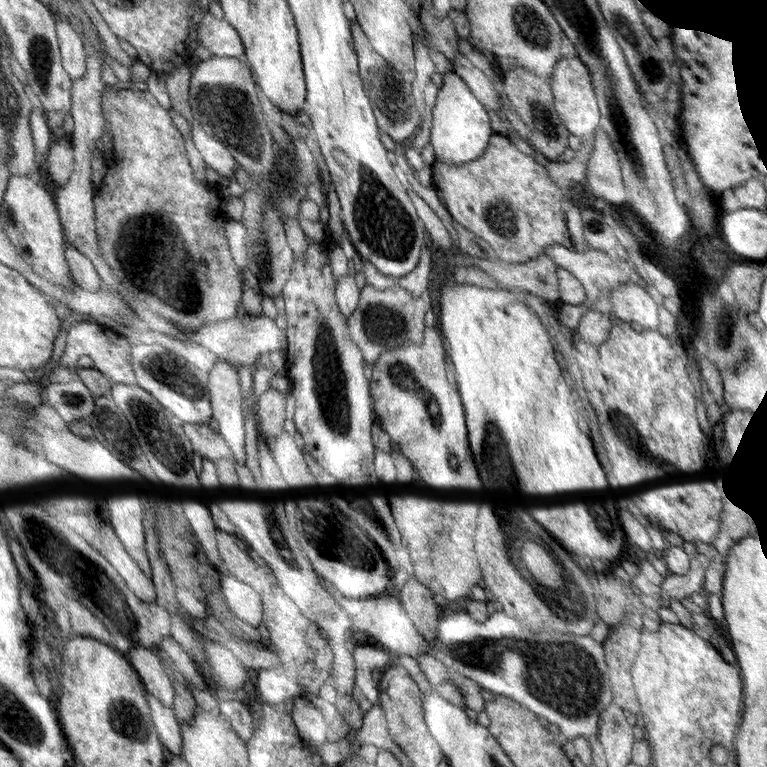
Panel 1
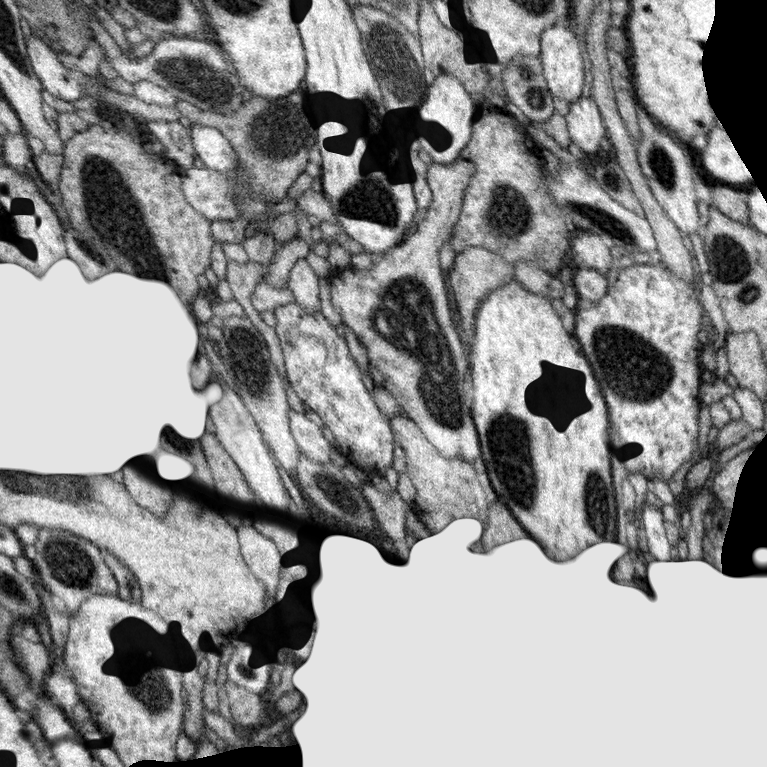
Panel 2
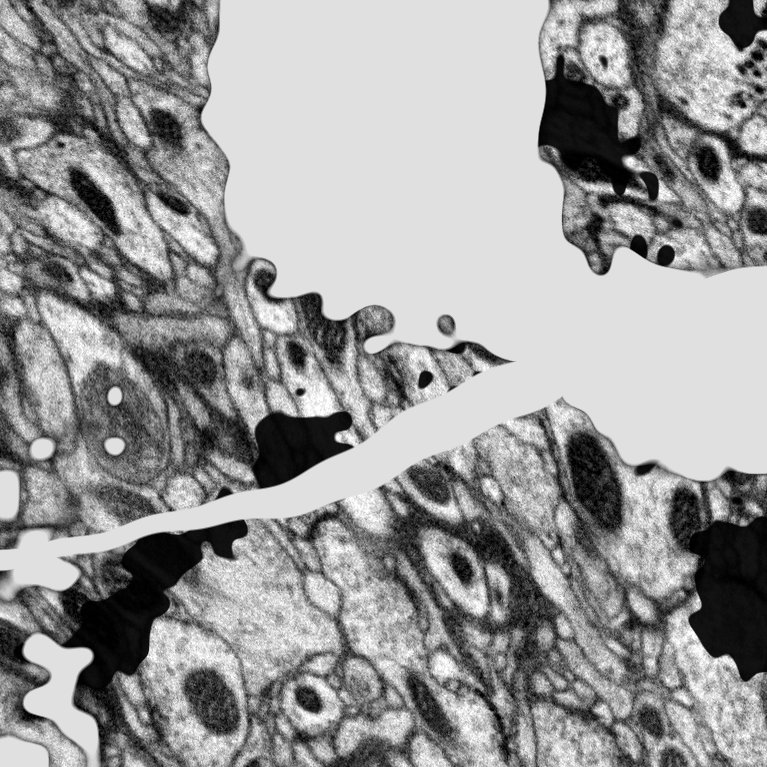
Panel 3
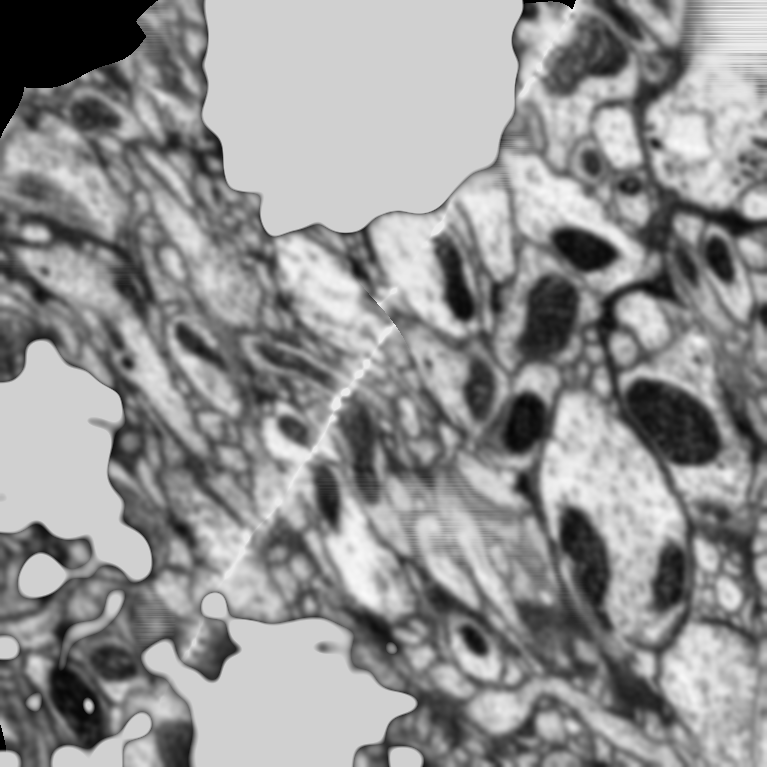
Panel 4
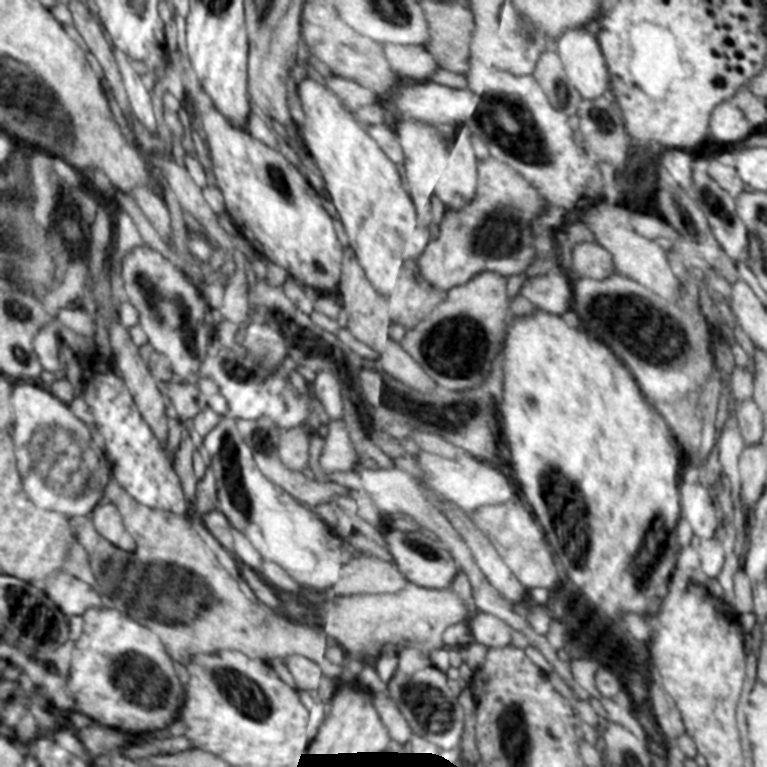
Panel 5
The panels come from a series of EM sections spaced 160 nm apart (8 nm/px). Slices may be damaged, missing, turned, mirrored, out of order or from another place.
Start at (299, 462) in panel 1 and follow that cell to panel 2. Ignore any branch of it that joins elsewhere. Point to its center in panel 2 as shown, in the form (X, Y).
(317, 444)

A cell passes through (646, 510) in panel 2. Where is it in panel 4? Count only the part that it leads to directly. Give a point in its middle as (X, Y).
(729, 597)

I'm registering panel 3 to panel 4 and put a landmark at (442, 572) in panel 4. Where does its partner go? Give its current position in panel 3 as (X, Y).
(444, 514)

